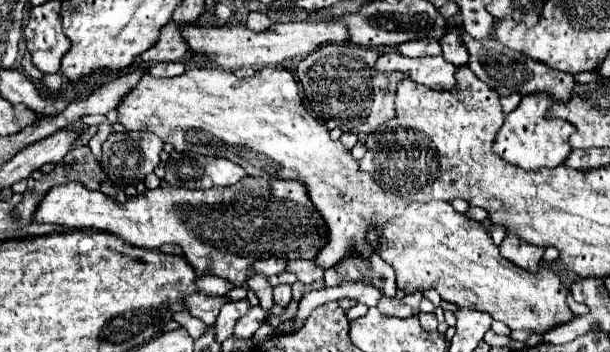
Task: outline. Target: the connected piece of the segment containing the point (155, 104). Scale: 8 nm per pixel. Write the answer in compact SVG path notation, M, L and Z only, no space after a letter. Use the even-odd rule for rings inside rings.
M267 65L247 79L237 79L231 71L219 67L189 69L173 79L157 79L145 73L143 79L123 99L117 113L125 129L151 131L159 135L163 143L171 143L177 151L189 149L201 155L221 155L243 167L249 177L303 181L309 189L311 201L323 215L329 229L329 243L315 257L315 263L323 269L333 267L351 253L369 257L371 247L365 241L365 235L369 227L375 227L381 239L375 251L395 269L397 287L405 293L427 291L433 287L439 291L441 299L453 305L489 313L495 321L503 321L509 329L523 329L537 335L543 335L553 327L565 325L573 319L573 313L567 307L569 289L553 271L539 267L539 271L531 273L515 267L509 263L509 259L501 257L499 247L493 243L489 231L481 223L463 217L447 201L405 201L391 195L375 179L371 179L371 175L363 173L351 151L343 147L341 141L333 141L329 137L329 129L303 107L297 81L283 67Z

